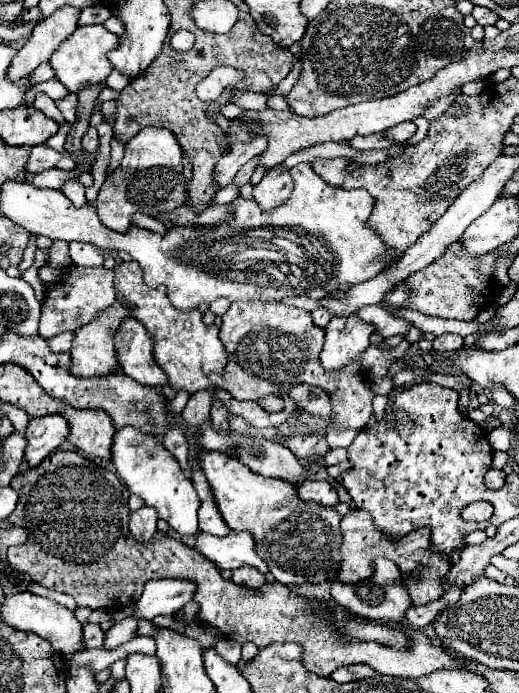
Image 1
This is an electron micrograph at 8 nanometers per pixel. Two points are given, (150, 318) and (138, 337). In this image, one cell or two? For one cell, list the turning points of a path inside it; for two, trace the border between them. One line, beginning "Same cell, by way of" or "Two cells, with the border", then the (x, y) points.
Two cells, with the border (129, 317), (141, 322), (151, 335), (153, 339), (153, 358), (163, 369), (163, 372), (165, 372), (168, 384)

